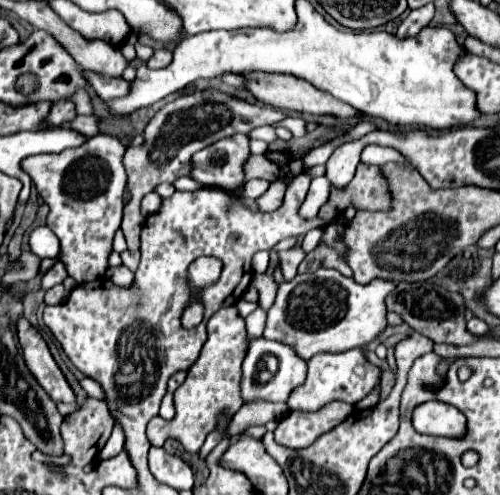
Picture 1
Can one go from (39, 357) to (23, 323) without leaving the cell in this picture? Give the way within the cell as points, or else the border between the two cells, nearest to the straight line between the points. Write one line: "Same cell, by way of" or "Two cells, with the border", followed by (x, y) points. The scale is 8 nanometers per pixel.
Same cell, by way of (26, 340)

